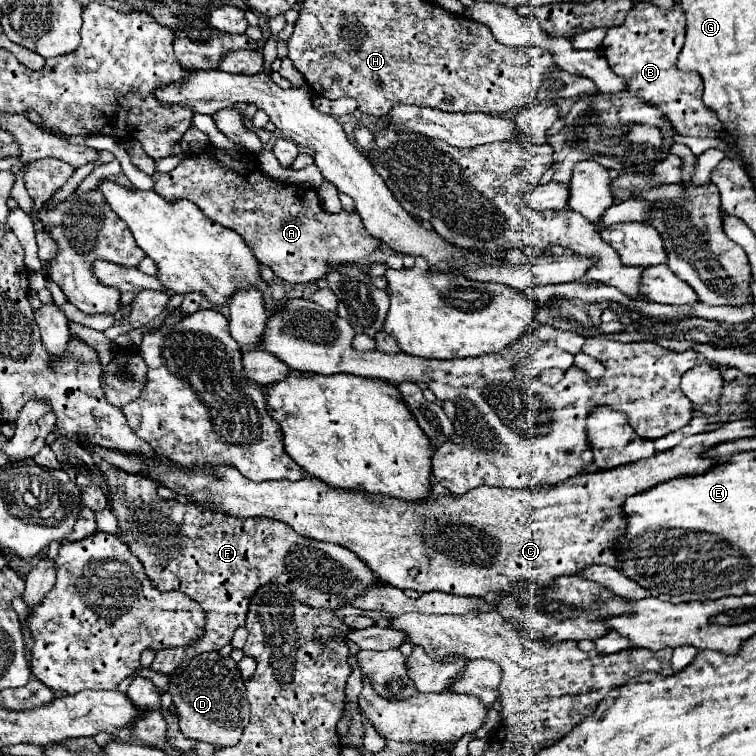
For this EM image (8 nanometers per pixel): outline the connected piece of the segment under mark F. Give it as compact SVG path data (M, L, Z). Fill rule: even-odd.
M140 478L138 486L134 484L110 484L110 504L112 512L118 516L120 522L120 540L128 544L130 552L142 562L144 572L148 574L150 582L160 590L178 590L190 596L194 602L198 602L204 610L206 616L206 628L200 640L194 640L188 646L178 646L178 648L160 648L156 652L156 658L152 662L152 670L170 674L182 664L184 660L194 658L196 654L202 652L212 652L220 650L224 644L232 640L232 634L238 626L244 626L248 604L252 594L266 582L276 580L278 584L286 584L290 592L296 594L296 598L304 604L316 606L316 608L340 608L346 604L346 600L352 600L358 592L362 592L368 584L378 580L378 576L348 548L342 548L338 544L328 544L328 542L318 542L304 538L296 534L288 524L272 518L234 518L226 516L222 512L208 512L200 506L193 504L181 504L178 500L164 500L156 494L158 484Z

